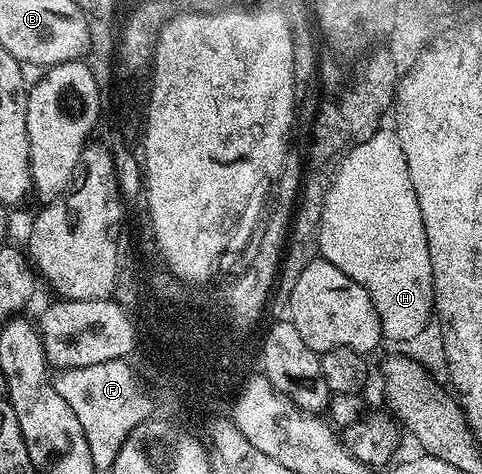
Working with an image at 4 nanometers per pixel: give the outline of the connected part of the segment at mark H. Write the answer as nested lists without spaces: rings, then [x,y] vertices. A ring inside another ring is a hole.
[[[378,130],[349,152],[335,171],[323,197],[319,255],[337,265],[345,277],[357,281],[357,285],[369,293],[369,301],[373,301],[373,309],[377,309],[377,317],[381,321],[384,340],[411,343],[426,329],[427,322],[432,322],[435,294],[429,245],[425,241],[421,209],[409,181],[405,153],[401,153],[401,141],[394,130]]]

